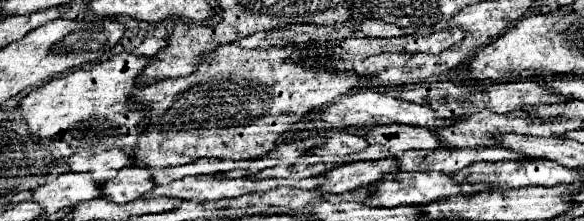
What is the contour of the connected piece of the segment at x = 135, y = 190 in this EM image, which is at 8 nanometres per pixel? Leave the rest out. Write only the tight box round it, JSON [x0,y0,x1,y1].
[103,167,155,203]

